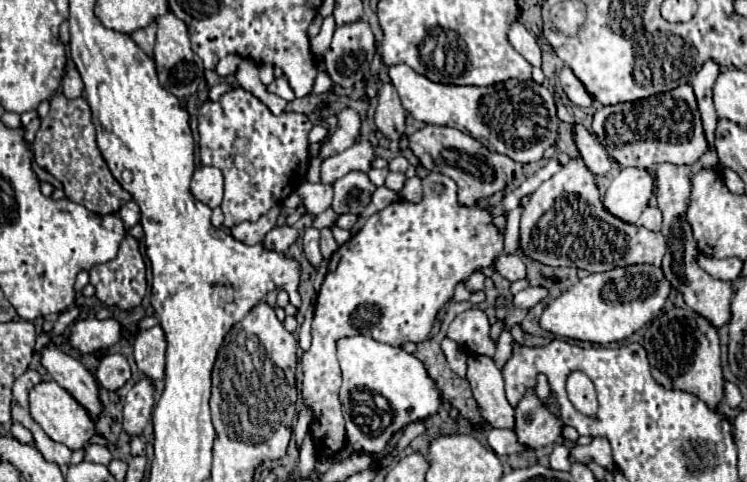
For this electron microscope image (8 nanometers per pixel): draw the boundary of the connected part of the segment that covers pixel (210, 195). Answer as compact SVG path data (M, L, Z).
M198 167L192 177L192 195L210 209L222 203L222 173L216 167Z

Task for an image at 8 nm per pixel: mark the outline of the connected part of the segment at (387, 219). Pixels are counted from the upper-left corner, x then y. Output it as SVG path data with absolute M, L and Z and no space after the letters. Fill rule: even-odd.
M430 173L424 179L424 199L420 203L408 203L400 199L398 203L392 203L386 209L374 213L364 223L364 227L332 255L326 279L316 299L312 321L312 347L302 355L302 397L304 405L312 411L310 435L314 439L318 457L330 459L346 445L346 429L338 401L342 375L336 359L336 341L352 335L368 335L392 347L404 347L408 341L424 341L440 307L452 299L456 283L466 281L480 267L490 267L502 251L502 243L504 237L492 225L488 209L462 207L460 203L456 203L454 181L446 175ZM438 183L444 187L440 195L434 193L434 185Z

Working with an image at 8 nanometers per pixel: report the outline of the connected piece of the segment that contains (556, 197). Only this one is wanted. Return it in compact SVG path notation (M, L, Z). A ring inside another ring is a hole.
M580 157L570 159L564 169L544 181L522 211L520 247L522 251L550 267L580 267L590 273L610 271L636 263L660 267L666 253L666 241L660 233L640 225L628 225L606 215L602 199L596 199L595 176Z

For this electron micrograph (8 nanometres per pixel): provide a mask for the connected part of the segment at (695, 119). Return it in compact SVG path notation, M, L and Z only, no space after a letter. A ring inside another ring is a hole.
M680 85L668 93L658 93L644 101L632 101L624 105L608 105L600 107L594 113L592 119L592 133L598 137L598 143L620 163L620 165L636 165L652 169L660 163L676 163L676 165L690 165L698 161L698 157L708 149L708 143L704 139L700 113L696 107L696 97L690 85Z

